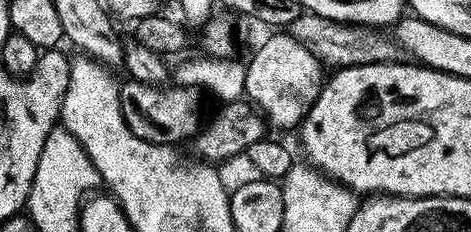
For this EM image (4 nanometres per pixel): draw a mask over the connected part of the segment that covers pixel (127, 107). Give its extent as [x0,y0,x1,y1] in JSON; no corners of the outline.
[120,79,202,145]

